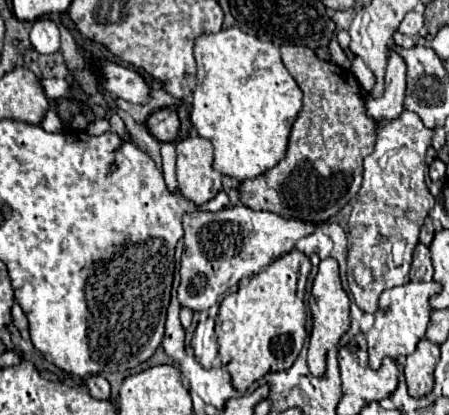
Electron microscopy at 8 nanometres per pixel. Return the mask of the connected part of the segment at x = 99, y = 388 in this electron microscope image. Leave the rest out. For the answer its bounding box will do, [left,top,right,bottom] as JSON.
[82,375,110,399]

